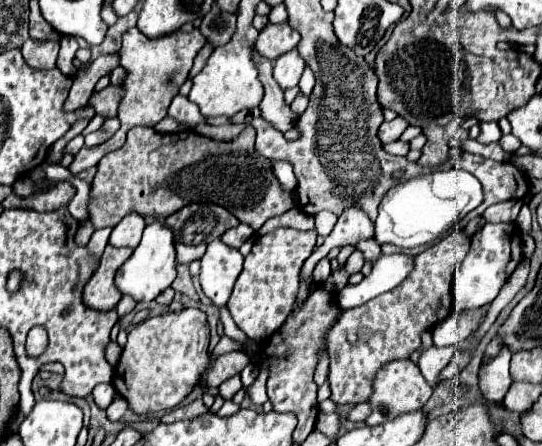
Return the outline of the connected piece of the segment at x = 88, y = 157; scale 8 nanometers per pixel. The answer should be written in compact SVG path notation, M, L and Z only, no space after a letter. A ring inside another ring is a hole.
M137 28L127 30L123 34L123 46L121 46L121 66L127 70L127 78L123 82L125 96L119 104L121 128L107 142L93 146L93 148L81 148L67 170L71 170L71 174L79 174L81 170L85 170L89 166L97 166L97 162L105 154L109 154L125 144L125 136L131 128L135 128L135 126L153 128L155 124L159 124L167 116L167 108L169 108L173 96L177 96L181 84L187 80L187 74L193 66L193 58L203 48L203 44L205 44L205 38L201 36L199 30L193 30L189 34L177 30L177 32L157 38L157 40L149 40Z

